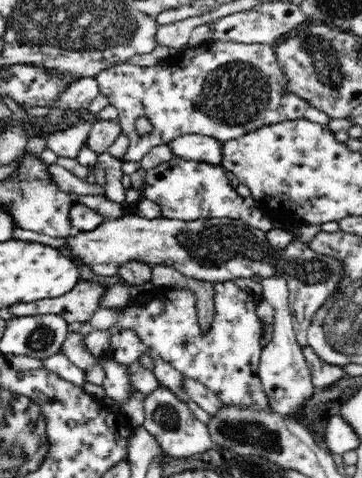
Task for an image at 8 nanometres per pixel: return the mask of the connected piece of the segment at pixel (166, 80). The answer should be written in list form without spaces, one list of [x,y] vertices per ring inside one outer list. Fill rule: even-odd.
[[[208,40],[196,48],[179,51],[170,59],[164,59],[154,67],[140,67],[124,64],[108,69],[95,78],[100,86],[100,94],[106,95],[110,103],[119,111],[118,120],[122,133],[130,138],[130,146],[120,161],[141,162],[154,147],[169,145],[174,139],[186,134],[205,135],[228,142],[239,139],[258,128],[282,123],[292,119],[310,119],[327,126],[331,117],[316,109],[307,99],[290,90],[288,78],[280,68],[276,58],[276,47],[272,45],[224,42]],[[138,117],[147,117],[152,129],[147,134],[139,134],[134,122]]]

